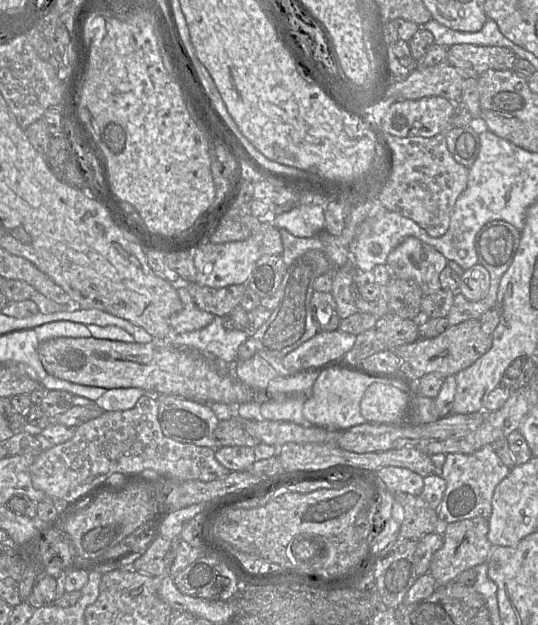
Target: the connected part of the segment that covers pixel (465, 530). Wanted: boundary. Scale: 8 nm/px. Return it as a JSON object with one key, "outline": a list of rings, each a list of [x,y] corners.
{"outline":[[[481,517],[442,525],[443,545],[433,555],[429,567],[429,573],[435,579],[437,587],[450,584],[463,571],[487,562],[493,549],[487,538],[488,531],[488,520]]]}

